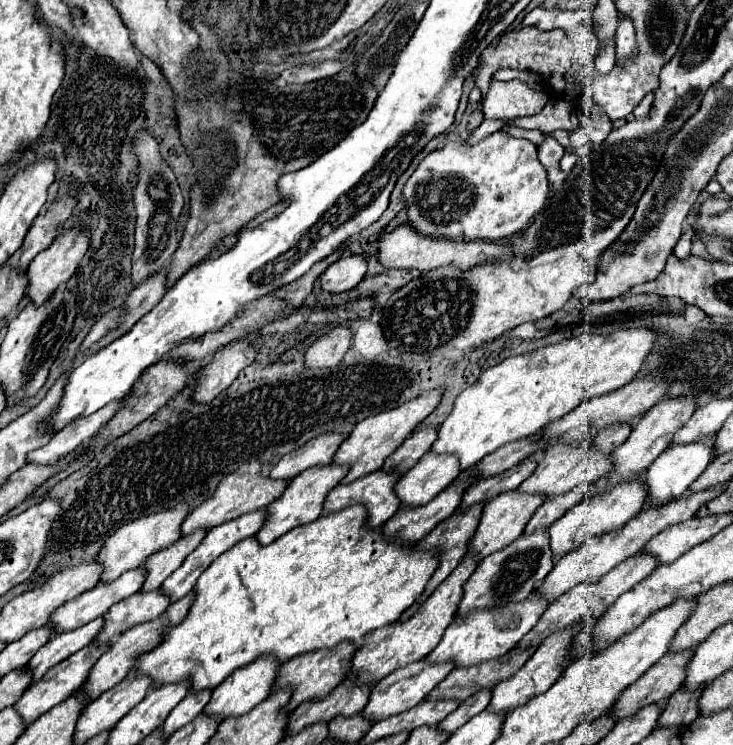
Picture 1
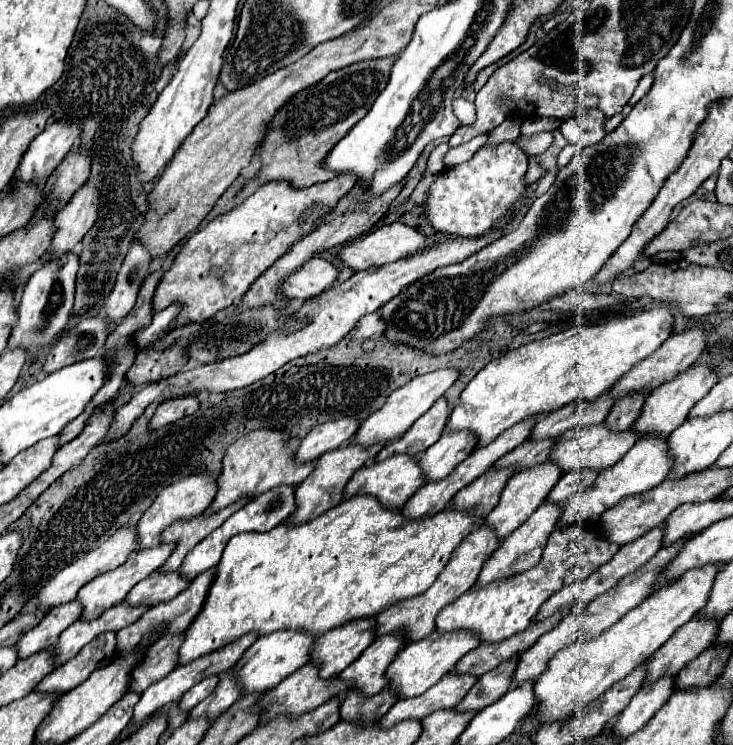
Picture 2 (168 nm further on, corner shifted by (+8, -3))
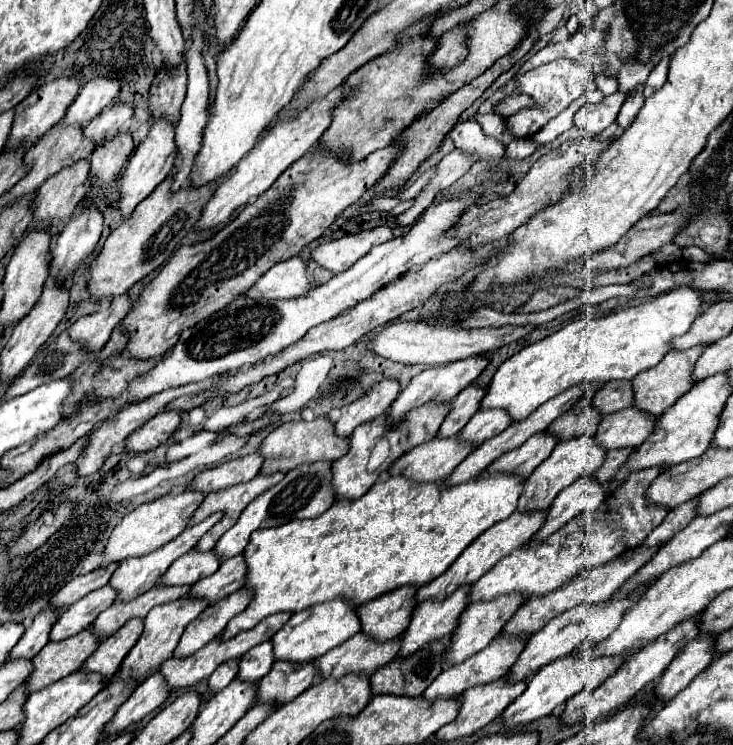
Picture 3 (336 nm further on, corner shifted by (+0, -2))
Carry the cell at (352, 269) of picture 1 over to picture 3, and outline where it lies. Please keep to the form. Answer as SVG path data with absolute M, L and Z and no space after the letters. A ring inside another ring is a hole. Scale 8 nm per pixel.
M292 257L274 265L262 275L242 297L250 299L294 299L306 295L314 287L314 279L306 275L306 263Z

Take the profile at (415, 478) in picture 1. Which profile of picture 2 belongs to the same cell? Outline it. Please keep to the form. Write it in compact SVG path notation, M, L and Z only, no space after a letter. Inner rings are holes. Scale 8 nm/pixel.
M444 432L436 444L422 452L418 466L426 482L444 480L474 450L474 436L466 432Z

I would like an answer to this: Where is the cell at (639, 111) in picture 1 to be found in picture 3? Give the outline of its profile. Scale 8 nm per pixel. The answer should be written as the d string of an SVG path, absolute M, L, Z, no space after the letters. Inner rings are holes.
M664 57L664 59L662 59L662 61L652 69L652 73L648 75L646 85L648 85L648 87L652 87L652 89L660 89L660 87L666 83L668 65L670 65L670 57Z

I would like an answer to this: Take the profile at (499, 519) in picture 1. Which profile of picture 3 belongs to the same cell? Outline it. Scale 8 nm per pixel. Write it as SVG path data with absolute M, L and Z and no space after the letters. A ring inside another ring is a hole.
M586 433L582 437L572 437L572 439L566 439L566 441L560 441L556 445L556 449L552 451L552 455L540 463L534 473L528 477L528 481L524 483L524 491L520 495L520 501L518 501L518 509L520 511L536 511L536 509L546 509L552 505L554 497L568 485L572 485L578 477L582 475L590 475L590 473L596 473L602 465L606 457L606 451L602 451L602 447L598 445L598 441L594 441L594 435L586 437Z

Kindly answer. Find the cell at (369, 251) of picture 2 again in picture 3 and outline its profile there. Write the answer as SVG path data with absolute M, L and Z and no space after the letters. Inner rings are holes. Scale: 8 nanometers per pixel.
M388 225L360 231L356 235L344 235L342 239L322 243L314 247L312 261L332 273L342 273L344 269L350 269L360 257L364 257L374 245L380 245L384 241L390 241L394 237L392 229Z

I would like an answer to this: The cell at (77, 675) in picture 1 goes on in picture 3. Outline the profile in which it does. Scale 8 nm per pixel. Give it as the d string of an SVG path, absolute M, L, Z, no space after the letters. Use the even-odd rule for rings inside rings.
M130 619L122 629L118 629L106 641L100 643L96 653L82 665L82 669L112 677L118 671L118 665L122 665L126 653L130 651L130 645L134 645L140 635L142 619Z

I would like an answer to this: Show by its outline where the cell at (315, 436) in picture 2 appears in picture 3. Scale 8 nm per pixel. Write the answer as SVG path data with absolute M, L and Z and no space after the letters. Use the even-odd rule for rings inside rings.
M384 379L376 383L364 397L340 409L342 415L340 421L336 423L336 433L340 437L350 437L350 433L358 425L384 415L398 397L398 393L400 393L400 383L396 379Z

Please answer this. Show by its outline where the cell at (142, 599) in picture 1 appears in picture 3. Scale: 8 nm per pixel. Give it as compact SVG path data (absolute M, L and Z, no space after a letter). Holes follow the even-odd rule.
M192 549L186 555L178 557L166 575L160 579L162 585L194 585L196 581L212 575L220 567L220 557L216 551L198 551Z

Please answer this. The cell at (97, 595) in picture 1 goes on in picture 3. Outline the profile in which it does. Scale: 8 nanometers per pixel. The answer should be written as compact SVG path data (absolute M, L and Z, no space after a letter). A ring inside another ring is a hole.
M218 511L218 513L210 515L210 517L206 517L202 523L196 523L196 525L188 527L180 537L176 537L176 539L170 541L170 543L166 543L162 549L156 549L154 553L148 553L146 557L130 557L128 561L122 561L120 567L114 571L114 575L112 575L112 579L110 579L110 585L118 591L118 599L120 599L120 601L130 601L130 599L134 599L134 597L146 593L146 589L152 589L152 587L158 583L158 579L168 571L168 567L170 567L180 555L188 553L188 551L200 541L200 537L220 521L222 515L224 515L224 513Z

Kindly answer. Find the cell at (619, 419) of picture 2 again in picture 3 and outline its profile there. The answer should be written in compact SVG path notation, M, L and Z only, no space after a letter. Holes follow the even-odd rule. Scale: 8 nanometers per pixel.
M696 345L696 347L686 349L686 351L672 349L654 369L646 369L646 373L638 373L638 377L634 377L634 381L632 381L634 393L636 393L634 405L640 407L642 411L652 413L652 415L662 415L670 405L674 405L674 401L678 397L682 397L684 393L688 393L692 389L692 385L694 385L694 379L692 379L694 361L698 361L704 347L706 345Z

